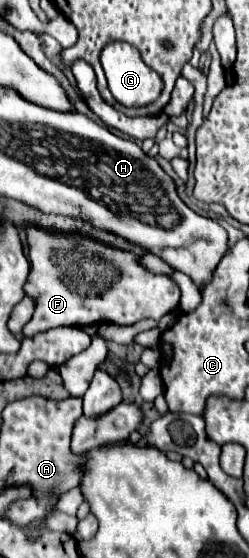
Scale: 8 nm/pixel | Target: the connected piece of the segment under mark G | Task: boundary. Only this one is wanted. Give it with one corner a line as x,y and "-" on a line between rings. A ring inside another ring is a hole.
126,42
108,44
100,54
100,64
106,72
110,92
120,104
124,104
124,106
144,106
144,104
150,104
152,100
156,100
156,96
160,96
160,88
162,88
160,76
156,76
156,72
152,72
152,68
148,68
140,60
140,54
130,44
126,44

